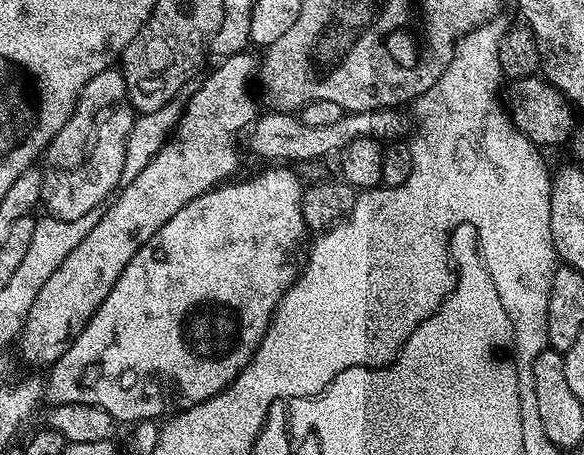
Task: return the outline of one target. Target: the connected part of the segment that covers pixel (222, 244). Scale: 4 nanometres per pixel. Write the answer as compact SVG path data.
M271 165L268 171L263 171L260 175L252 177L248 183L235 183L230 185L216 185L211 190L206 191L201 197L189 201L125 265L121 277L117 277L117 285L105 297L105 301L93 313L93 317L85 325L85 329L76 339L71 340L69 349L50 368L51 380L47 387L51 390L51 395L55 398L56 404L61 403L84 403L85 405L97 405L105 409L120 424L128 423L134 425L140 421L155 421L176 409L192 407L209 397L213 397L218 391L223 391L233 380L245 369L245 365L253 357L253 353L258 349L259 342L263 339L263 334L267 332L267 326L271 323L271 313L279 303L279 298L283 292L291 286L291 282L299 278L301 270L301 260L305 255L305 243L303 238L309 235L309 229L303 220L301 213L301 201L303 200L304 184L299 183L299 179L294 175L292 168L287 165Z

